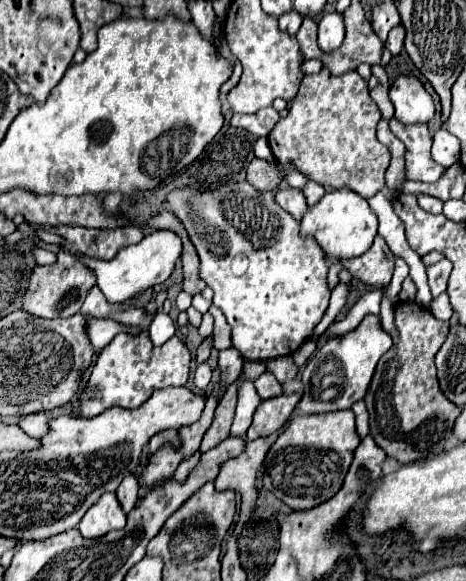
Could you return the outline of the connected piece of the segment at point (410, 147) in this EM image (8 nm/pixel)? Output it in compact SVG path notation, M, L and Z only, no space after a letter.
M396 119L390 121L392 133L406 145L406 177L414 181L434 183L446 168L438 165L432 155L432 137L426 125L400 125Z

